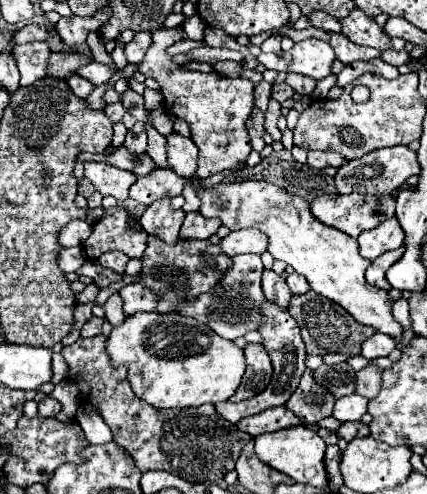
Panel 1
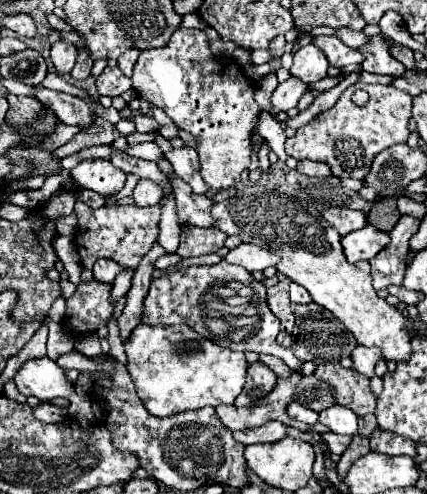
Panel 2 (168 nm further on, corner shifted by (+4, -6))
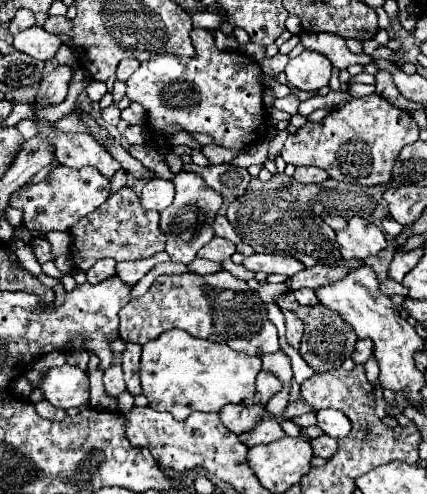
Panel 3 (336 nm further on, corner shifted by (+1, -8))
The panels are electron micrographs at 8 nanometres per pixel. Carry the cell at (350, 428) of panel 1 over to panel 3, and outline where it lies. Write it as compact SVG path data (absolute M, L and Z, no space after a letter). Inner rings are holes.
M325 434L319 436L319 438L315 438L315 440L311 440L311 446L313 446L315 456L321 456L321 458L333 456L333 454L337 452L337 444L339 444L339 440L329 438L329 436L325 436Z

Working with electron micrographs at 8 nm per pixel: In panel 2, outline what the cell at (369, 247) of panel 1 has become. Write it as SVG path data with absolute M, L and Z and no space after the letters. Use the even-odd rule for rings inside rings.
M368 222L362 230L346 234L342 238L342 248L348 262L358 262L358 260L372 260L382 248L386 248L388 242L390 236Z

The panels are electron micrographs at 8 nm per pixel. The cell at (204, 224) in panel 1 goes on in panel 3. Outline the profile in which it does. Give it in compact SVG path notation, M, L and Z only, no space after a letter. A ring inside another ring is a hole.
M215 236L209 244L205 244L205 248L201 248L201 252L197 252L197 256L199 256L199 258L205 258L205 260L223 262L223 260L231 258L233 252L235 252L235 244L233 244L233 242Z

